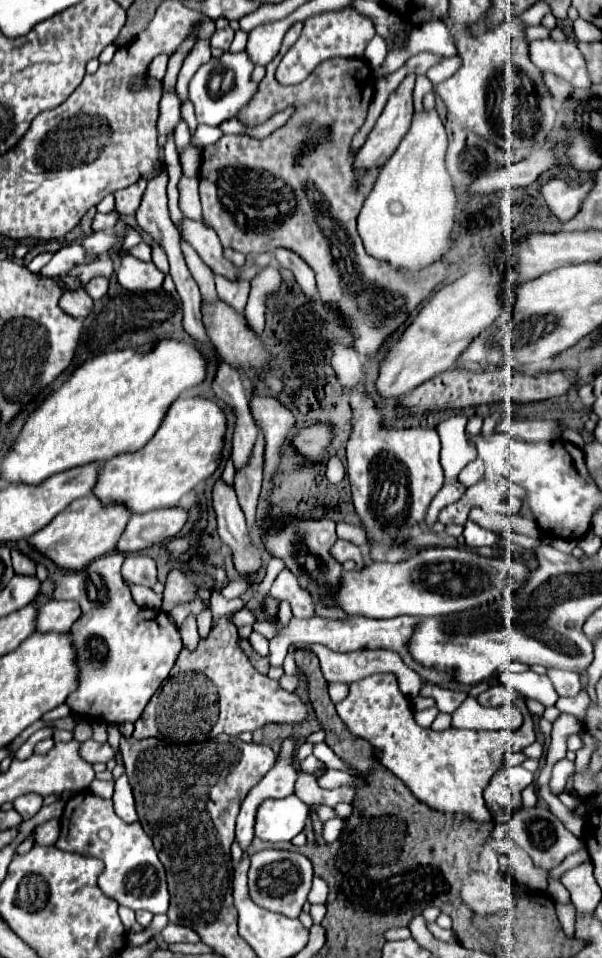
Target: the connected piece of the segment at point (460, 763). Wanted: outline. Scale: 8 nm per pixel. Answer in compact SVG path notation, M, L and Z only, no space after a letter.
M370 675L370 679L350 685L348 697L336 705L336 711L354 735L366 737L372 747L382 751L382 765L402 779L416 799L442 813L466 813L476 821L488 821L492 817L484 805L482 793L490 777L502 767L508 753L522 751L536 741L534 721L522 697L506 685L494 685L480 693L480 705L484 707L498 707L504 703L514 703L524 713L524 725L518 731L432 731L414 723L410 701L398 691L394 675Z

